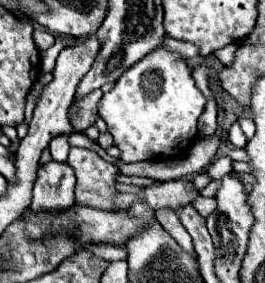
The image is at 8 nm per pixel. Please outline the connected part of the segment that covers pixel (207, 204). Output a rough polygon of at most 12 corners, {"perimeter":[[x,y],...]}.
{"perimeter":[[201,197],[193,207],[207,219],[217,209],[215,197]]}

